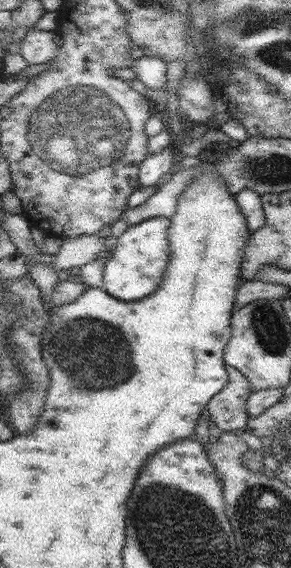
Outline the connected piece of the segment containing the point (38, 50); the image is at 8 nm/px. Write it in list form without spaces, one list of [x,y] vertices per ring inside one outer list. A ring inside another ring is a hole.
[[[31,28],[25,32],[25,39],[22,53],[29,61],[29,64],[51,63],[61,52],[61,47],[57,39],[60,33],[49,30],[37,30]]]

